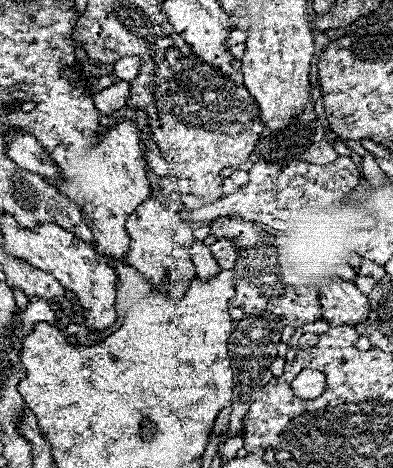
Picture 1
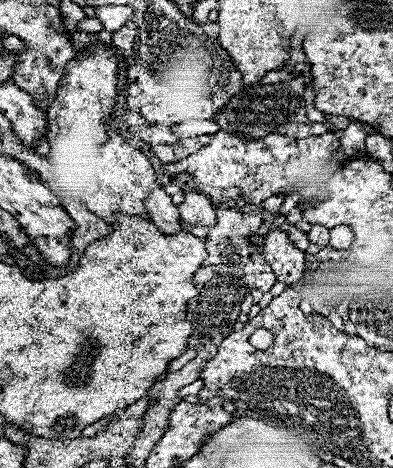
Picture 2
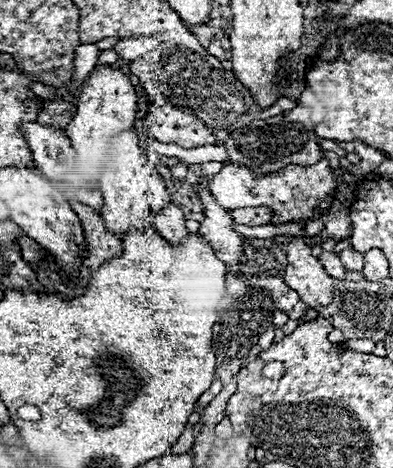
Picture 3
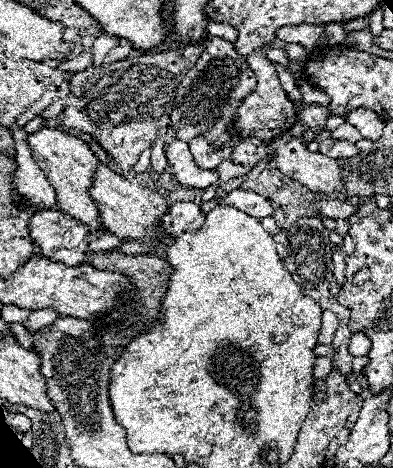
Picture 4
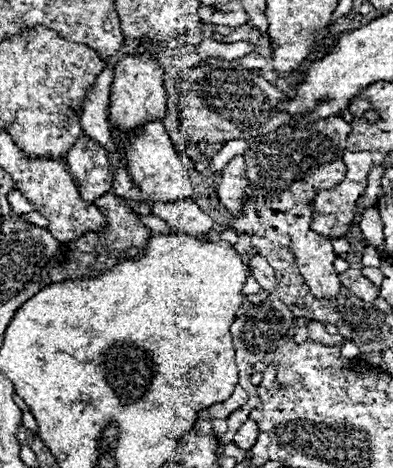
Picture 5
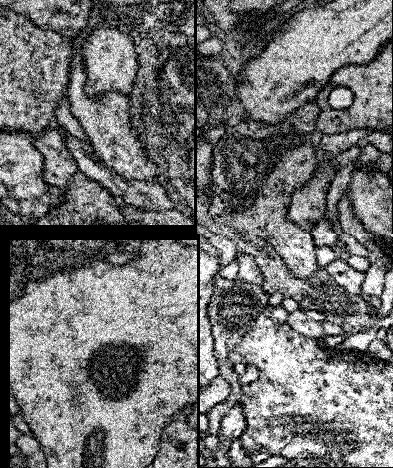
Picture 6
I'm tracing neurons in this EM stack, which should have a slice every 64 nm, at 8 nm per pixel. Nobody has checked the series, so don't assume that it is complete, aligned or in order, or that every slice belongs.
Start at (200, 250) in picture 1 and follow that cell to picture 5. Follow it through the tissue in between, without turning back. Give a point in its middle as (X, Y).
(186, 217)

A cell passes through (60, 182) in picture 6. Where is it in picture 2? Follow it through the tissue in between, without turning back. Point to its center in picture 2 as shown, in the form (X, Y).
(29, 124)

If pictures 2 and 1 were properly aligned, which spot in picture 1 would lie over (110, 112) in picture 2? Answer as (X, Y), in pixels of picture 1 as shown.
(144, 165)

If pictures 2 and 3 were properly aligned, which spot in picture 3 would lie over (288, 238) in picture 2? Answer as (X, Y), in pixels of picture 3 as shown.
(317, 264)

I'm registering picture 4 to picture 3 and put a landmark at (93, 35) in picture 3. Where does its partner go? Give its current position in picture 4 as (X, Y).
(8, 121)

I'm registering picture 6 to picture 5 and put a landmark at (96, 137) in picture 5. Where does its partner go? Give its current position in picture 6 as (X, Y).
(63, 120)

